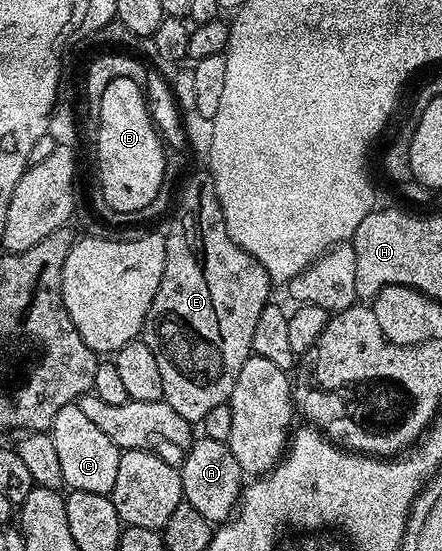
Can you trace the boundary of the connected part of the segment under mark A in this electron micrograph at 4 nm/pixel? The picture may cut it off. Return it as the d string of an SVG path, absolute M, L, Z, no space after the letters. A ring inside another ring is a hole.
M208 436L196 439L188 450L187 457L183 459L179 477L184 501L193 506L203 518L215 526L231 519L245 487L245 474L224 441Z

